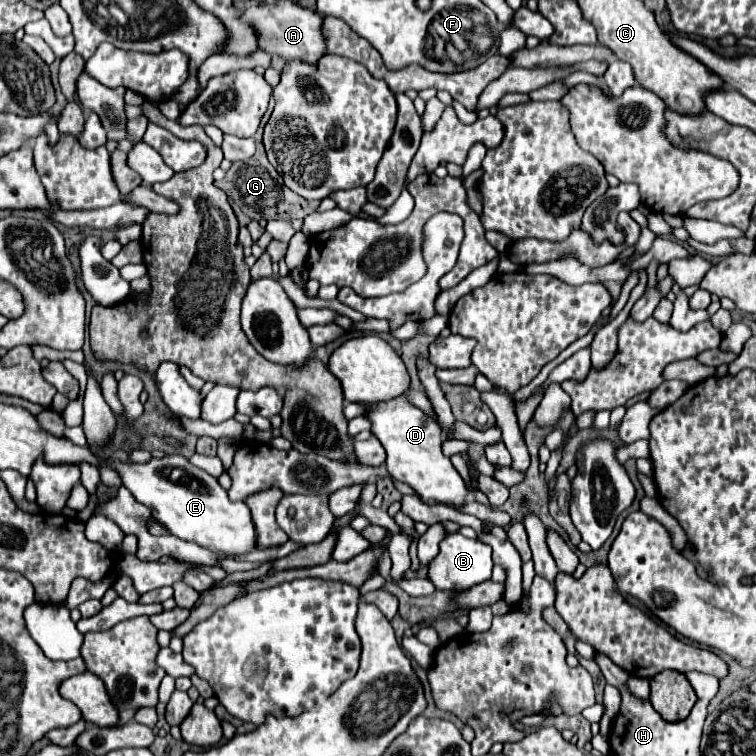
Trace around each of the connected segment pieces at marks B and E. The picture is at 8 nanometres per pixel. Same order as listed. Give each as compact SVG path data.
M448 534L448 538L440 542L438 556L430 562L428 576L438 590L468 590L470 586L490 580L492 566L492 548L488 544L464 538L462 534Z
M166 454L144 464L114 460L110 466L120 476L122 486L126 486L140 504L152 510L152 520L166 526L172 536L232 556L256 548L256 530L248 506L244 502L232 502L216 478L192 466L182 454Z

